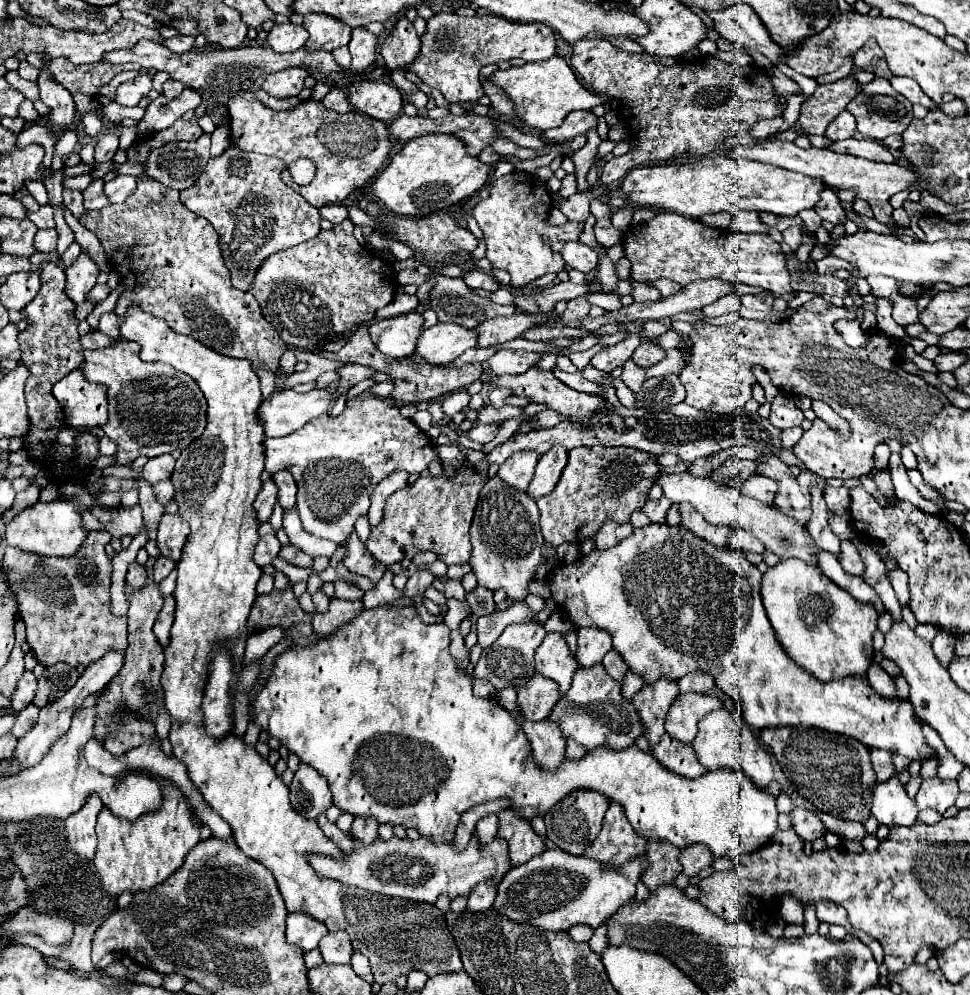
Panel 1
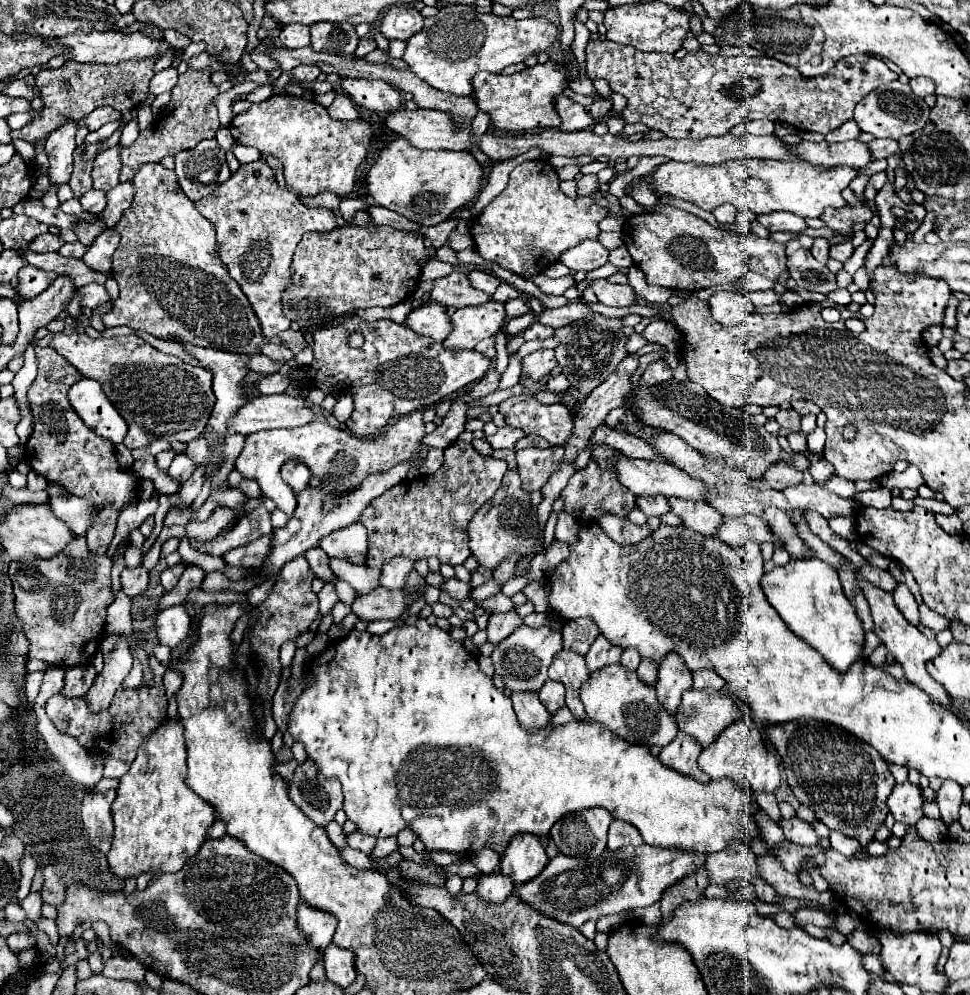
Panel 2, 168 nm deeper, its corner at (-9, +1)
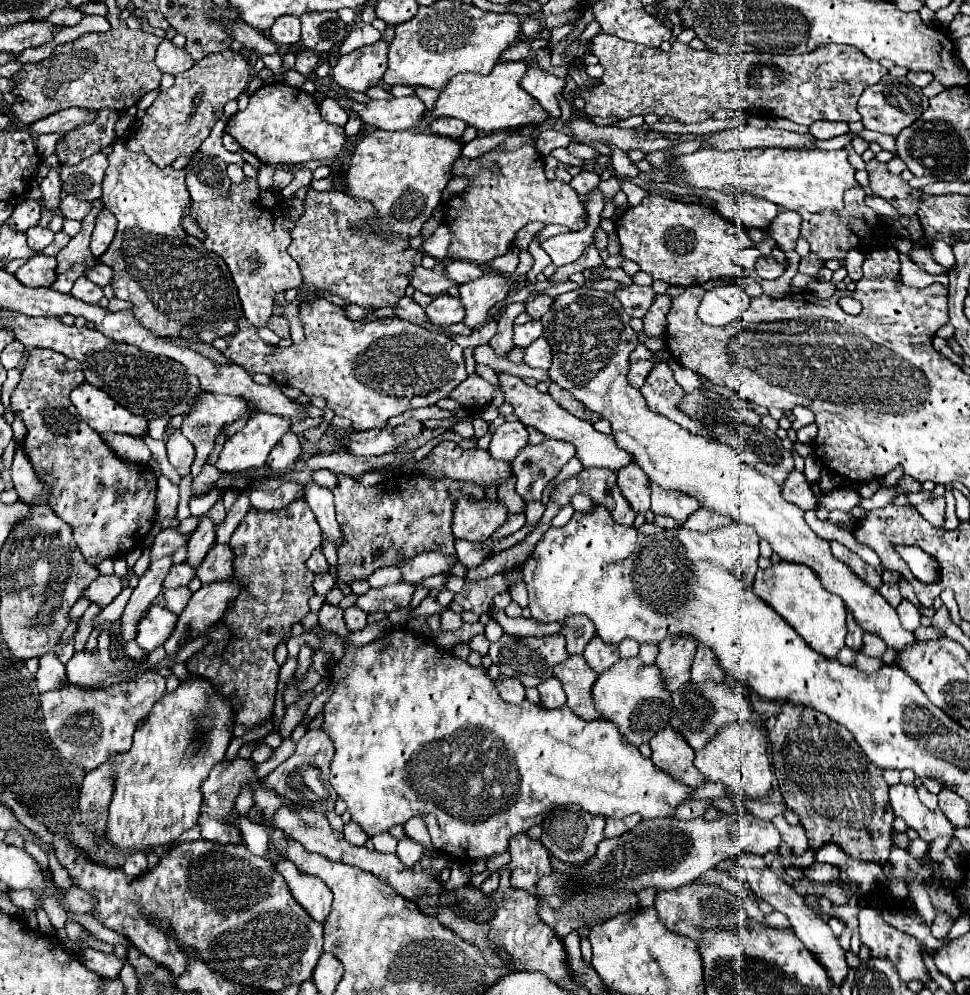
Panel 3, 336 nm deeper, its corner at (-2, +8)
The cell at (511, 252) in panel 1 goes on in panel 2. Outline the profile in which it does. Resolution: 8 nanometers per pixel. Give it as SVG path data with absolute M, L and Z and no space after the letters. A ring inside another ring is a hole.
M525 161L511 171L509 185L501 191L483 213L473 219L471 235L475 251L489 261L497 261L501 267L533 279L545 267L559 261L561 253L577 245L583 239L597 239L597 223L607 217L607 209L591 201L589 197L571 199L559 189L559 177L555 169L545 161Z

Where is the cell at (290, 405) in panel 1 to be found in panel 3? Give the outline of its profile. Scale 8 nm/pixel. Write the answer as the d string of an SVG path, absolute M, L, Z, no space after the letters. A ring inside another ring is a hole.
M200 392L196 396L196 402L192 404L190 412L184 416L184 424L180 428L180 432L194 444L196 448L196 460L192 464L192 474L198 476L202 466L208 460L208 454L214 448L214 438L218 432L224 430L224 426L232 424L236 418L240 418L244 412L250 412L248 404L244 404L244 400L234 398L234 396L224 396L224 394L212 394L212 392Z

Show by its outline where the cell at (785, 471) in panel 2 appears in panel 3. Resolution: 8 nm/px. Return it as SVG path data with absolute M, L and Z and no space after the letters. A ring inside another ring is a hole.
M796 470L784 482L782 494L784 494L784 500L800 506L802 510L814 510L816 508L816 496L814 496L810 484L806 482L804 474L800 474Z

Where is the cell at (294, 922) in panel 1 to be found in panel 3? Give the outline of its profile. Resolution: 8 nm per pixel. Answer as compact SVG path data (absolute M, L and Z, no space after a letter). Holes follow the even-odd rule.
M280 862L276 864L276 870L284 876L292 896L300 906L318 922L324 922L330 910L332 902L332 892L330 888L316 876L302 874L294 862Z

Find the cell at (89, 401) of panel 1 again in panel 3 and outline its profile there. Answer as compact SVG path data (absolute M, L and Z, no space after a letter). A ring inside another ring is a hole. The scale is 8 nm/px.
M84 382L70 394L82 420L96 432L120 432L136 438L148 436L148 420L144 416L132 414L128 408L120 406L100 388Z

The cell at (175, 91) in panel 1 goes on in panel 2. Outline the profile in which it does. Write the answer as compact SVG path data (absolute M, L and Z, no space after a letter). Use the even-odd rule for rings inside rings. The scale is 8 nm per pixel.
M185 71L183 75L179 75L177 85L171 89L171 101L167 109L151 123L151 127L139 133L133 145L123 147L121 151L123 167L119 177L121 181L131 181L139 171L139 167L145 163L157 163L165 155L175 155L183 149L195 147L203 139L215 137L219 119L217 119L217 109L211 101L219 93L219 89L209 81L209 77L211 77L209 71Z

